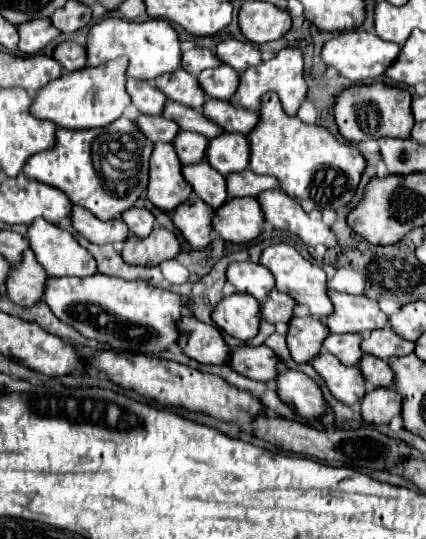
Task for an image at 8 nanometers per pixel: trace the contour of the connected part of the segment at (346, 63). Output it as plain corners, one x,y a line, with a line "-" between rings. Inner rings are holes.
348,30
348,32
342,32
338,36
334,36
332,40
328,40
322,48
322,60
336,68
338,74
342,74
344,78
352,80
354,84
360,84
360,82
366,82
370,78
378,78
384,74
384,68
388,68
390,60
394,60
398,56
398,50
400,46
394,44
394,42
388,42
388,40
380,40
376,34
370,34
370,32
358,32
358,30

